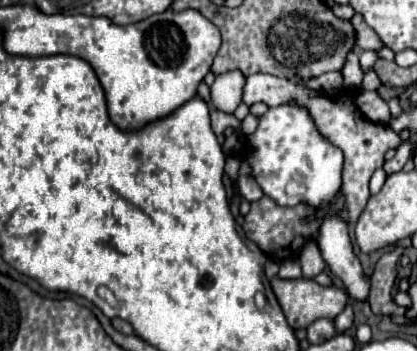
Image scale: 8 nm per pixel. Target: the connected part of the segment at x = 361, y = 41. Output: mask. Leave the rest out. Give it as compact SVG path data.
M353 16L351 24L355 28L355 48L359 50L379 50L383 44L379 40L379 36L361 20L361 16Z

